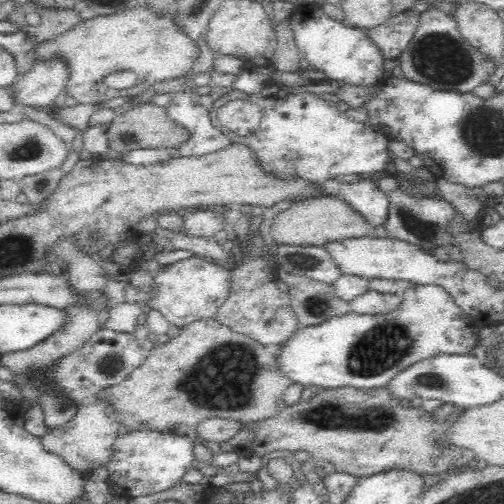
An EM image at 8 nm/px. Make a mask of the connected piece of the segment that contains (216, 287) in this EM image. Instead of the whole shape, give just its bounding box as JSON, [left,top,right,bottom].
[150,255,231,329]

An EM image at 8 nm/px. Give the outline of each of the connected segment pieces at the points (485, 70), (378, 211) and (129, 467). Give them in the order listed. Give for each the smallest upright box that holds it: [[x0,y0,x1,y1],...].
[[399,7,501,92],[323,178,390,227],[106,428,196,498]]

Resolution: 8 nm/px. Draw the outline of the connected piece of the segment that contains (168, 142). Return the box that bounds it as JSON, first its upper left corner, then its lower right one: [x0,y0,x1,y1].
[105,103,189,154]

